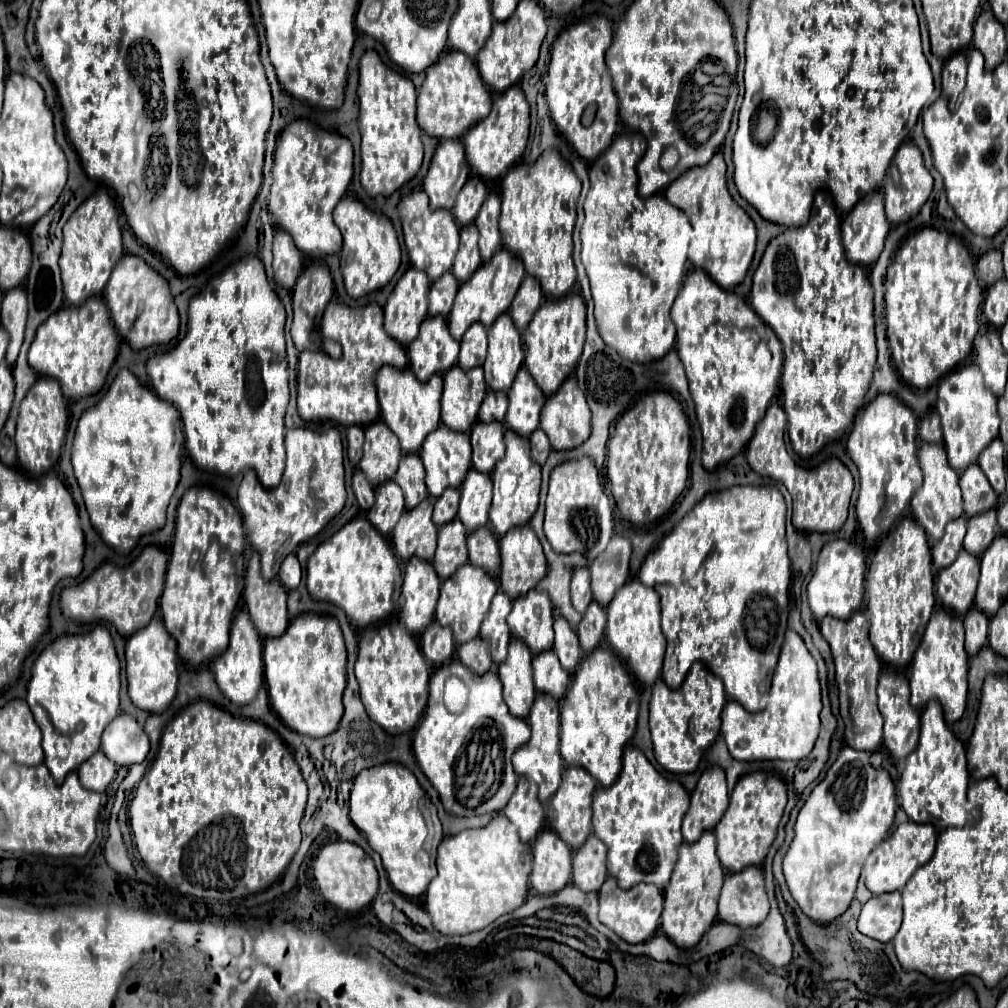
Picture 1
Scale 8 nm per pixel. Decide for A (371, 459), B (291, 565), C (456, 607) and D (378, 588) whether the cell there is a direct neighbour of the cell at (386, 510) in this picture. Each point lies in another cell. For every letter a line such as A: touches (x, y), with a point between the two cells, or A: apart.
A: touches (383, 482)
B: apart
C: apart
D: touches (374, 527)

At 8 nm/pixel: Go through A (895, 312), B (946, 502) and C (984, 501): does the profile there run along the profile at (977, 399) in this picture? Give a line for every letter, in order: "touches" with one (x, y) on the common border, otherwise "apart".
A: touches (950, 372)
B: touches (948, 461)
C: touches (968, 467)

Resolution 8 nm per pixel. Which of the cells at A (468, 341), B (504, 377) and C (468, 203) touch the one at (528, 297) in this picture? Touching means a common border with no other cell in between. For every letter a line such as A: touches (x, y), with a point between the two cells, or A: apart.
A: apart
B: touches (514, 323)
C: apart

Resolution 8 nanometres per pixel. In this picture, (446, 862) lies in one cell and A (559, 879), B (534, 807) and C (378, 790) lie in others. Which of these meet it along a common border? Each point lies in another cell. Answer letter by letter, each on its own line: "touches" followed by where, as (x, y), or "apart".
A: touches (531, 869)
B: touches (515, 829)
C: touches (435, 867)

